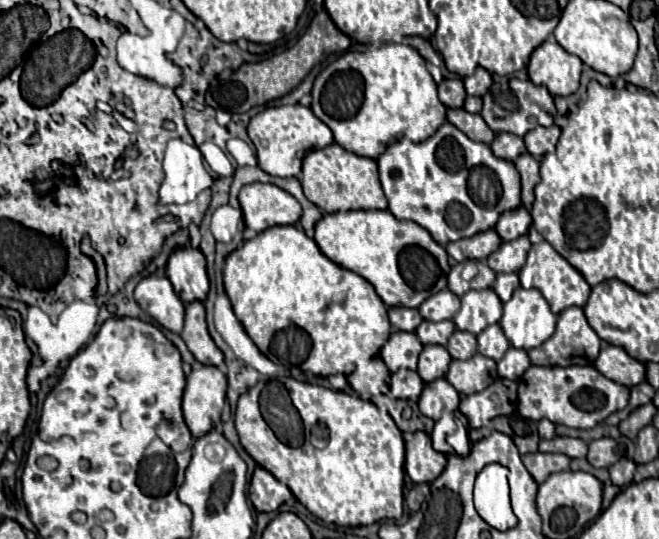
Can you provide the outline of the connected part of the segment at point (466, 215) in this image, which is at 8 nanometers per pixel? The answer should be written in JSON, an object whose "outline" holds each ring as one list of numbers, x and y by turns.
{"outline":[[442,123,438,131,422,143,394,143,378,157,380,181,384,187,384,195,388,199,388,211,396,219,412,219,422,225,436,243,442,247,446,243,466,239,476,235,478,231,494,229,498,217,504,211,512,211,520,207,520,175,514,163,498,159,486,143,474,143,466,139,462,131,458,131,452,123]]}

